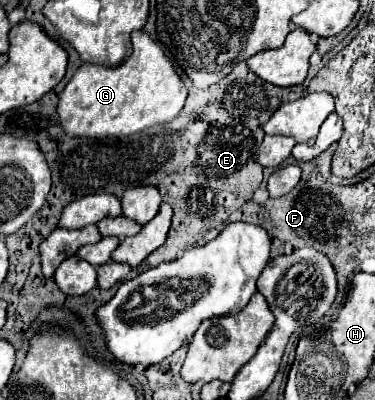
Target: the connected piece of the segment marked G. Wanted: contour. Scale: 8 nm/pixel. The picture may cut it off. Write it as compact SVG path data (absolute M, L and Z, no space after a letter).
M142 30L132 32L132 46L132 56L120 66L106 68L100 64L82 64L76 70L66 88L60 92L56 108L64 134L76 138L128 136L176 118L186 102L188 90L172 62Z

